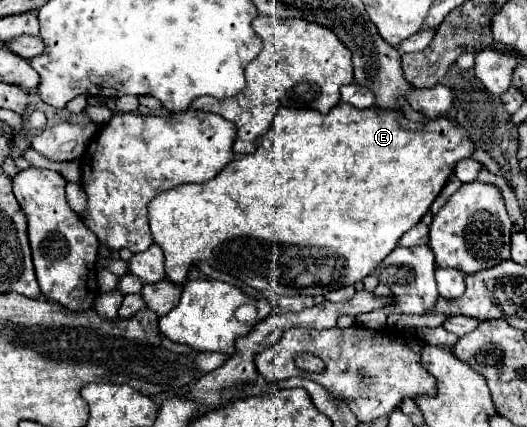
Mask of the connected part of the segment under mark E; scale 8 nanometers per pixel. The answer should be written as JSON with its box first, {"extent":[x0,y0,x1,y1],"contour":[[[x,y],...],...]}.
{"extent":[148,102,474,296],"contour":[[[346,102],[336,104],[328,114],[322,114],[316,110],[278,108],[272,126],[264,134],[264,140],[262,138],[258,140],[258,148],[254,154],[244,154],[242,158],[232,160],[230,164],[224,166],[222,172],[218,172],[208,182],[184,184],[184,186],[170,188],[170,190],[158,194],[148,204],[148,222],[150,222],[154,244],[162,248],[164,258],[166,258],[166,280],[172,284],[184,284],[188,266],[204,260],[214,270],[230,274],[232,278],[238,278],[246,286],[256,288],[260,292],[286,294],[286,296],[298,296],[298,294],[316,296],[316,294],[324,294],[328,290],[350,286],[358,280],[364,280],[396,248],[402,234],[420,222],[420,218],[428,212],[432,200],[444,188],[456,162],[462,158],[468,158],[472,154],[472,150],[474,150],[474,144],[468,138],[468,132],[462,126],[458,126],[446,118],[428,120],[426,124],[414,124],[408,118],[404,118],[400,112],[378,112],[374,108],[356,110],[354,106],[350,106]]]}

